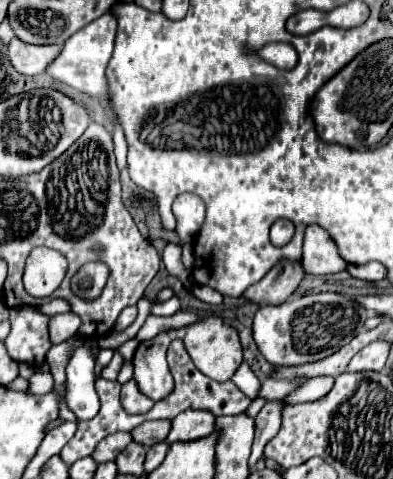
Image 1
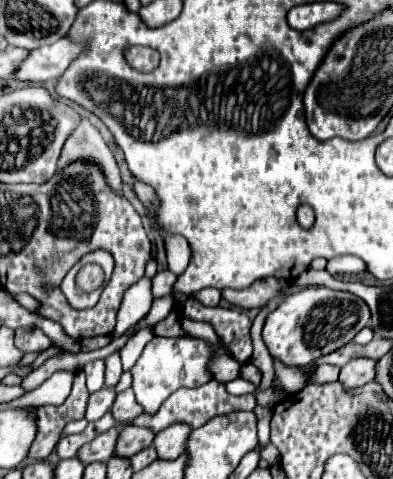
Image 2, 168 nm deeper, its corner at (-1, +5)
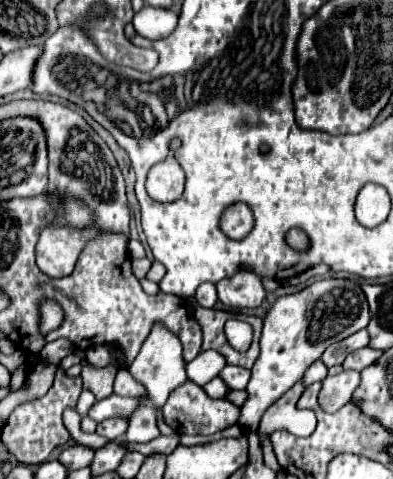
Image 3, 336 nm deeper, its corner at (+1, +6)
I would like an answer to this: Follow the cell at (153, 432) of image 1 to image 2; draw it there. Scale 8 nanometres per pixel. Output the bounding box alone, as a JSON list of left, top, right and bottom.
[116,425,154,457]

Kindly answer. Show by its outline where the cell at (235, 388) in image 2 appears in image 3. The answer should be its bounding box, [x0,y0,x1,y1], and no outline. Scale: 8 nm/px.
[202,378,228,398]

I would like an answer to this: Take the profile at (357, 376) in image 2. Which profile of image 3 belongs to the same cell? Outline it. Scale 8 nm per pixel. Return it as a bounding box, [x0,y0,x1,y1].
[318,370,360,412]

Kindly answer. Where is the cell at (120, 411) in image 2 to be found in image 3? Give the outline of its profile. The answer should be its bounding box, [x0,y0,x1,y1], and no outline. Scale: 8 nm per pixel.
[96,418,128,440]

